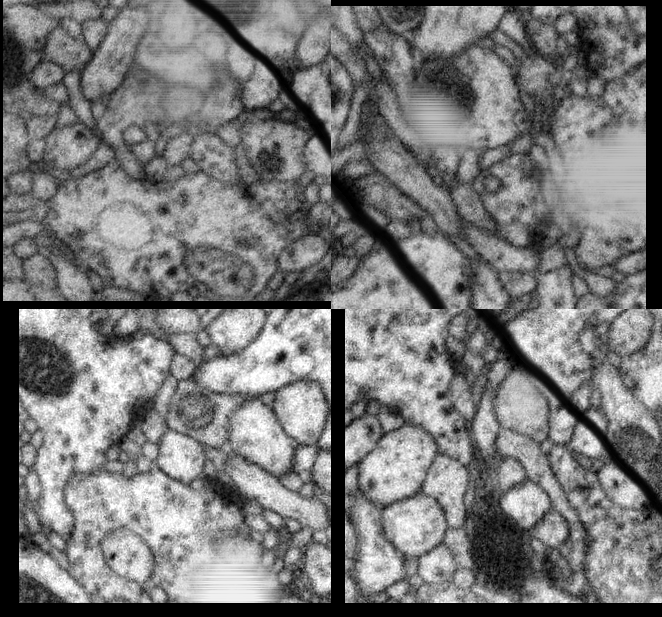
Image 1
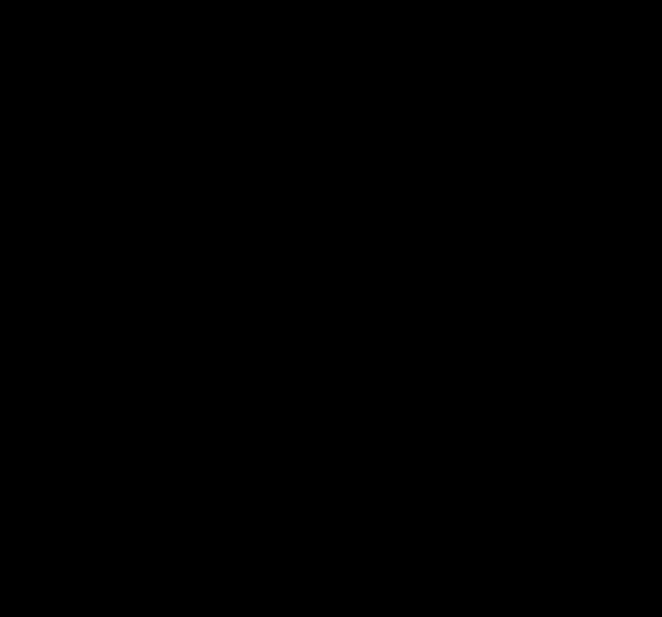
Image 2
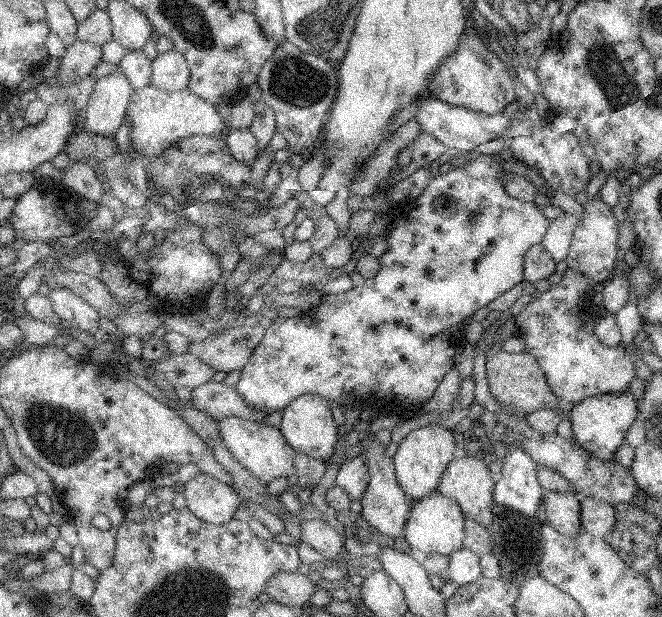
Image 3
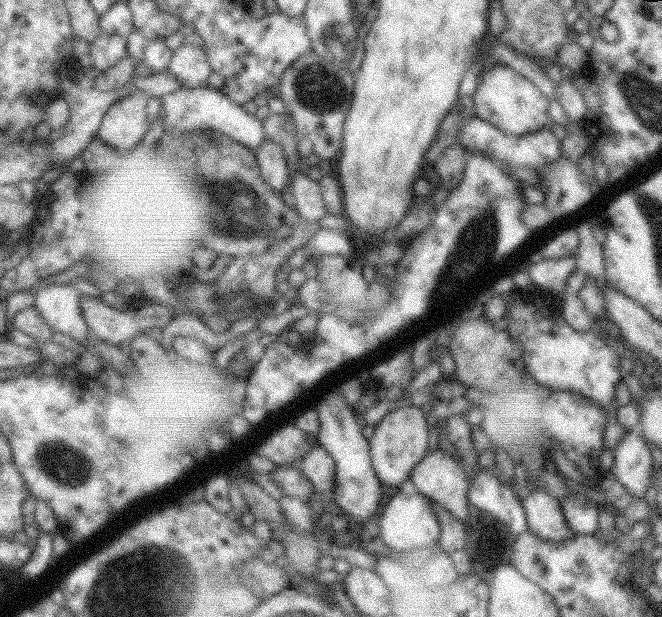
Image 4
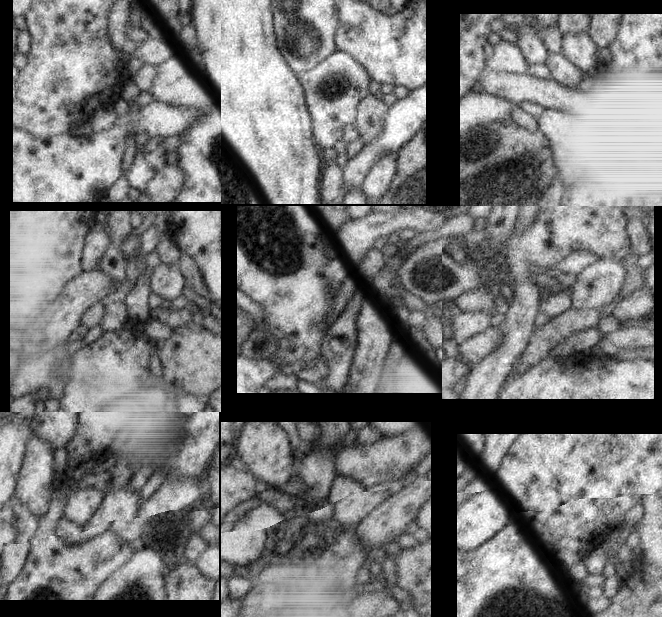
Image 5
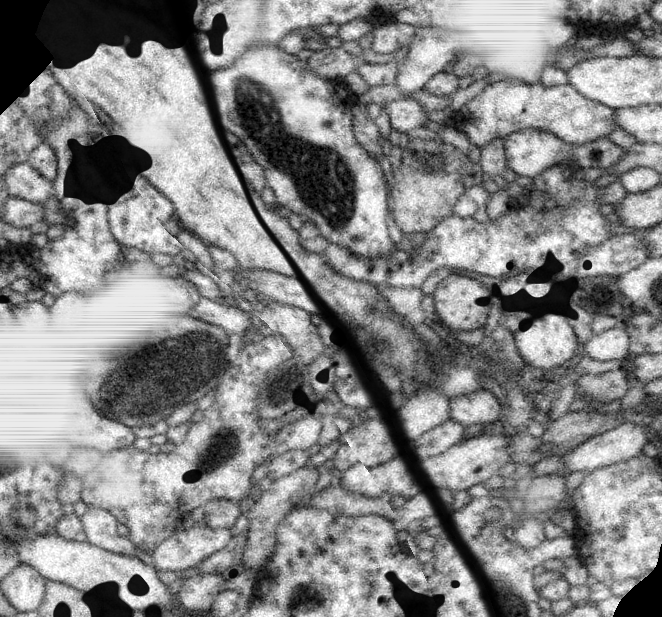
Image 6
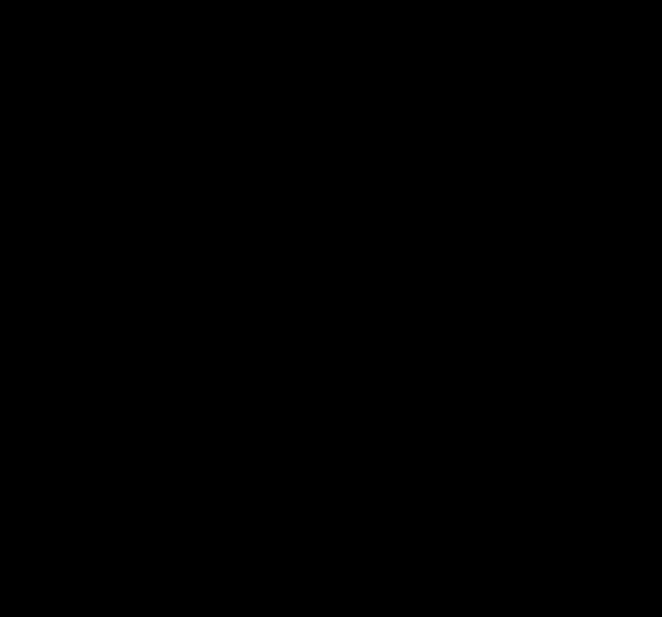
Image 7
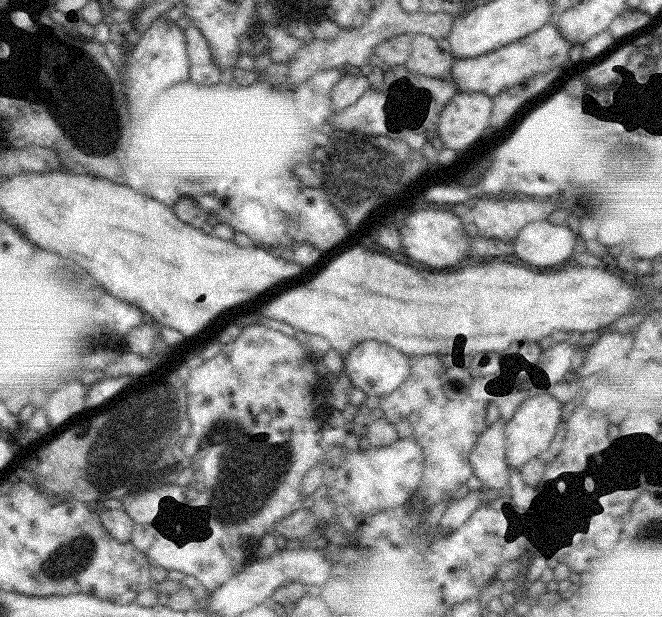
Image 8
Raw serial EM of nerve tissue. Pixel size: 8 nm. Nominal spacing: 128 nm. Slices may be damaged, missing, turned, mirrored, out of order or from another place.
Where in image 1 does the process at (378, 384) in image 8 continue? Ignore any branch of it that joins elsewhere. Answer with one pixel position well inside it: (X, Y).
(304, 408)

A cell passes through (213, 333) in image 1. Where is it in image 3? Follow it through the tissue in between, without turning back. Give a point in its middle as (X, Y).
(232, 352)

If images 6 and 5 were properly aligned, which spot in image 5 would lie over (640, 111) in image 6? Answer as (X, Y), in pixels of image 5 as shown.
(23, 474)

